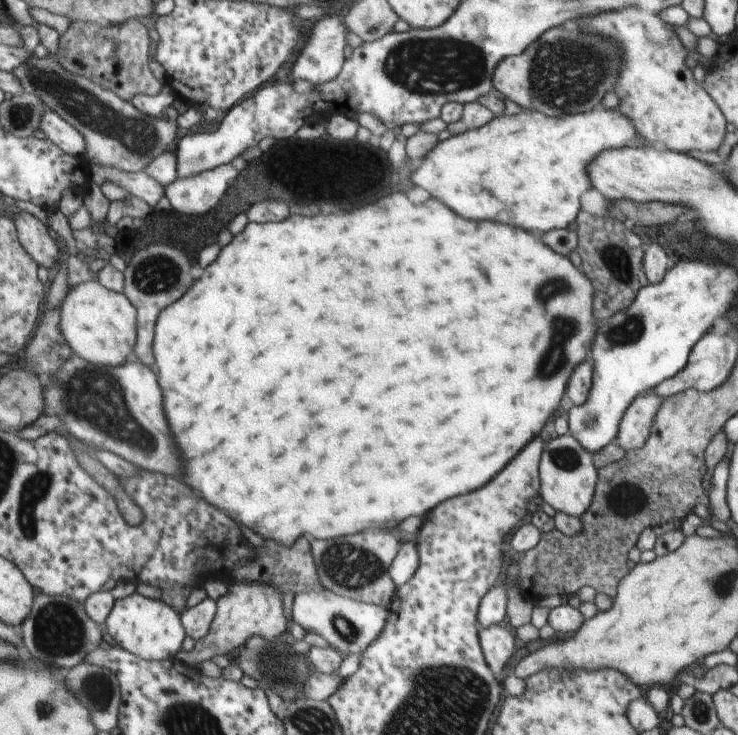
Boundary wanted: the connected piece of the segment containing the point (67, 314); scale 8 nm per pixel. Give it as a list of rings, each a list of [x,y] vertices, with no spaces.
[[[99,280],[80,284],[72,290],[64,304],[62,330],[74,351],[98,366],[122,366],[136,359],[140,312],[133,300],[124,293],[110,290]]]

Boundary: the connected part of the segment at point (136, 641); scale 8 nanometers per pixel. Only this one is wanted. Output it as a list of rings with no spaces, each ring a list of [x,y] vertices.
[[[139,591],[117,600],[116,606],[107,620],[106,629],[113,644],[125,648],[150,661],[165,661],[176,659],[184,648],[184,640],[189,633],[182,620],[182,612],[172,608],[168,602],[148,598]]]

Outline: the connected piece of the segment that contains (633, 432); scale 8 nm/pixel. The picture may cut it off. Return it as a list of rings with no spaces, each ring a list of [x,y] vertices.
[[[651,390],[635,399],[621,420],[614,444],[618,444],[626,453],[640,448],[648,440],[653,420],[664,399]]]

